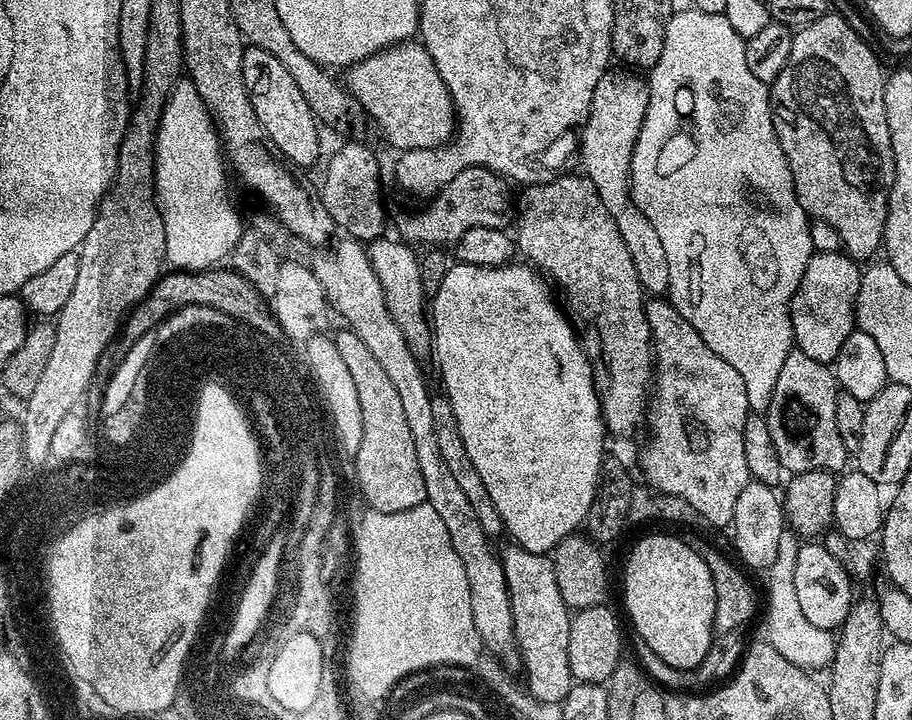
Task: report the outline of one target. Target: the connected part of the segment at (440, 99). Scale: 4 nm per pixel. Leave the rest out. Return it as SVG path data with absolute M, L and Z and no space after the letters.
M411 39L391 44L389 48L383 48L381 52L375 52L373 56L351 65L346 75L349 94L364 108L365 117L380 127L381 134L396 147L396 150L434 148L452 139L456 130L456 109L452 107L450 94L438 74L438 66L434 66L423 43Z

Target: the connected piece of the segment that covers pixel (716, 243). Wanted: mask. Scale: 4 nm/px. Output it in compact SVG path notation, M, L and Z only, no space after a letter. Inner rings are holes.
M677 11L668 20L662 54L647 77L649 105L646 106L645 120L633 150L631 194L638 207L645 212L646 218L654 224L655 232L666 250L669 266L667 299L672 301L678 314L682 314L682 318L686 318L686 322L690 322L690 326L698 330L702 342L706 342L706 346L710 346L710 350L714 350L718 358L730 362L730 366L734 366L734 370L742 374L742 382L746 382L749 409L753 413L764 414L768 411L774 386L778 383L782 362L786 362L787 358L784 354L784 276L788 276L788 240L804 240L804 222L810 217L807 212L800 216L803 206L796 197L792 171L786 162L786 154L782 154L778 134L774 134L774 122L768 101L770 88L758 78L754 78L754 74L750 74L750 66L746 66L745 37L739 36L723 15L687 11Z

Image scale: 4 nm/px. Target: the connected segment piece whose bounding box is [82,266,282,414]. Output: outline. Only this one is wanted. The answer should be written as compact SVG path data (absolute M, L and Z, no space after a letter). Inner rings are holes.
M215 266L204 271L181 271L172 270L170 274L161 275L160 279L152 285L147 296L140 300L123 317L122 335L113 340L102 354L98 354L98 362L94 366L94 374L88 383L88 391L83 397L83 407L88 407L94 414L101 411L101 397L107 393L108 384L116 373L116 367L124 361L126 354L136 345L139 340L148 332L156 329L166 317L177 312L180 308L188 308L192 304L206 306L218 310L222 314L232 316L248 324L262 334L270 334L270 338L280 340L282 333L276 316L272 313L269 301L260 296L255 286L228 266Z

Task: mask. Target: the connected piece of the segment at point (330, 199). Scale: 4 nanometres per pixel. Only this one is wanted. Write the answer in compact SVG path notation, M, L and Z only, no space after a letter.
M345 142L337 153L327 157L328 165L324 168L324 185L319 185L318 191L324 199L326 210L330 210L330 218L337 229L345 237L361 242L371 242L381 239L384 228L384 208L380 205L380 164L376 156L364 144Z

